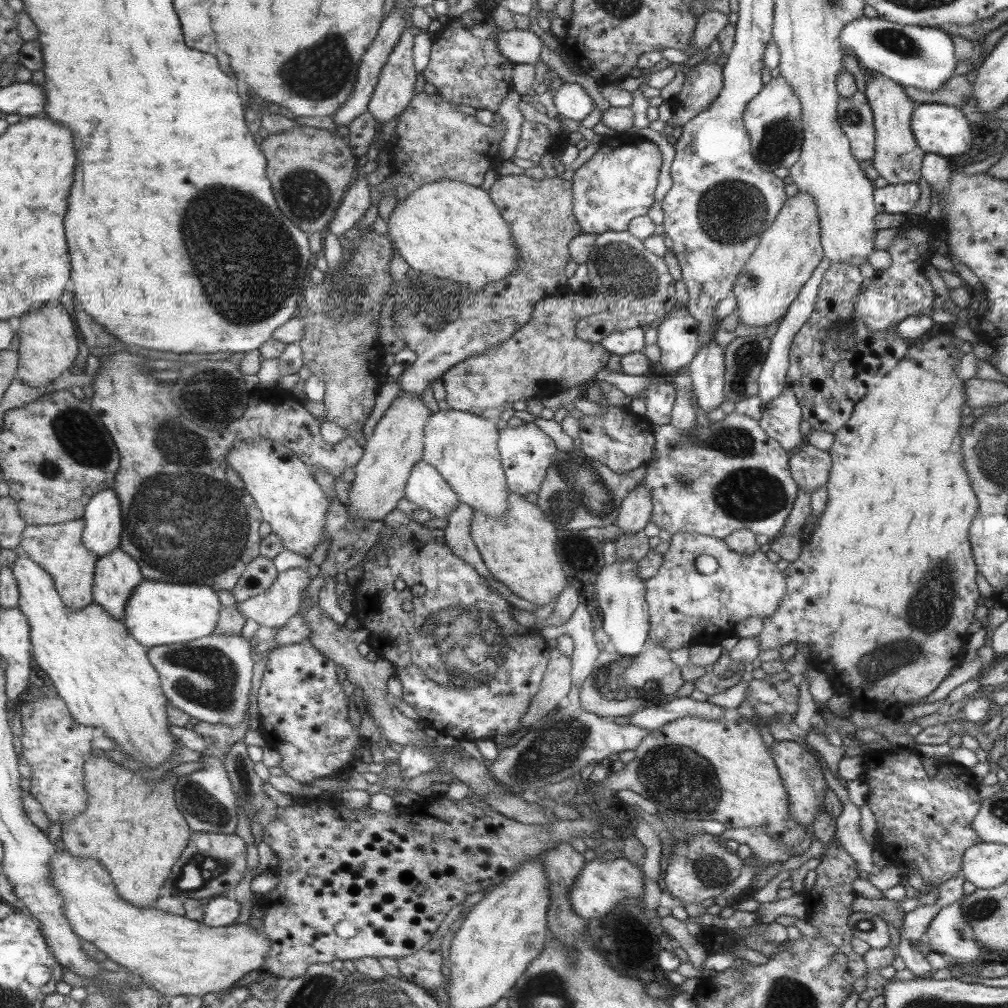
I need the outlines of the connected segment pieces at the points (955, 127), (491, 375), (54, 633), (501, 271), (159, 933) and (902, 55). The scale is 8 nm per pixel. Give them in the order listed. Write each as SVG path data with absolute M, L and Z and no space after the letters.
M939 103L918 104L911 115L910 128L919 148L942 157L969 150L971 130L959 107Z
M557 294L542 299L543 304L535 308L535 320L528 322L519 328L505 343L493 348L487 348L483 354L473 356L455 364L449 370L443 372L441 381L445 389L444 400L449 409L459 409L461 412L474 413L475 416L483 416L487 419L498 419L501 410L511 408L516 400L523 401L523 374L525 380L533 382L547 382L559 388L571 388L572 386L585 386L589 378L597 370L601 370L609 358L609 352L598 343L583 341L577 336L578 320L588 317L590 314L603 312L607 308L607 302L603 295L599 294Z
M22 550L12 569L15 578L19 580L18 607L23 610L31 624L34 660L52 680L58 696L67 702L74 720L82 725L102 728L106 736L120 747L118 750L133 755L135 762L141 763L143 767L153 770L155 766L167 761L179 740L167 732L171 725L166 716L169 702L161 690L161 678L147 656L147 648L139 644L130 634L127 625L115 619L103 605L93 602L79 611L67 607L55 587L51 573Z
M441 179L423 185L417 191L408 194L403 201L398 202L385 222L389 242L410 269L419 274L457 281L471 293L477 293L487 283L503 279L505 274L514 271L518 261L510 225L503 220L497 206L491 203L486 191L463 181Z
M62 847L51 857L51 868L53 882L65 898L65 916L82 940L93 942L121 969L138 974L143 984L166 998L227 992L247 972L262 971L271 942L248 923L208 927L153 907L135 907L119 896L113 875L99 859L75 857Z
M864 15L845 24L839 31L839 44L852 54L861 70L877 72L902 87L933 91L953 76L958 58L950 34L935 27L902 25L881 17Z

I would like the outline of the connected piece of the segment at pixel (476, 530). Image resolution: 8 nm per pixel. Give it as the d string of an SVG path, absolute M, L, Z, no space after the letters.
M514 492L507 493L507 511L501 519L489 519L485 513L473 510L471 515L471 534L474 545L481 555L483 564L495 580L503 583L513 594L520 596L539 608L543 604L551 604L557 600L563 587L567 585L567 578L561 572L559 558L555 554L555 526L547 520L545 513L536 504L529 503L525 496Z

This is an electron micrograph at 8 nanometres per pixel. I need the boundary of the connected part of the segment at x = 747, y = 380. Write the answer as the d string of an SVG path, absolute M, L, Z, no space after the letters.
M752 332L734 337L723 348L723 394L734 403L757 395L761 365L768 351L769 339Z

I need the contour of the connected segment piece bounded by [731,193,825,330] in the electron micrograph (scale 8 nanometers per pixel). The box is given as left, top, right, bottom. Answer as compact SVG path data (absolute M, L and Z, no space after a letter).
M796 193L792 198L787 198L775 223L763 232L758 243L731 289L737 300L735 311L738 323L749 326L752 330L756 327L767 327L786 314L790 304L798 298L799 289L813 275L825 256L817 205L811 196Z

